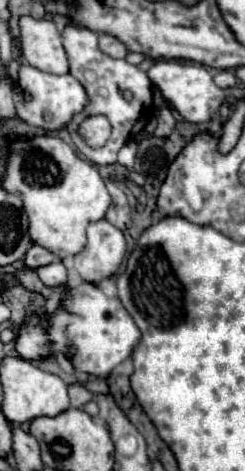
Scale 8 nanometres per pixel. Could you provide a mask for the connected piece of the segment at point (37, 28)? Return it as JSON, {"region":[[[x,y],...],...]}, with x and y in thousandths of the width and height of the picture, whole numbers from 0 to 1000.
{"region":[[[82,36],[73,53],[82,53],[82,100],[114,138],[188,155],[229,159],[278,155],[253,74],[237,70],[212,45]]]}

